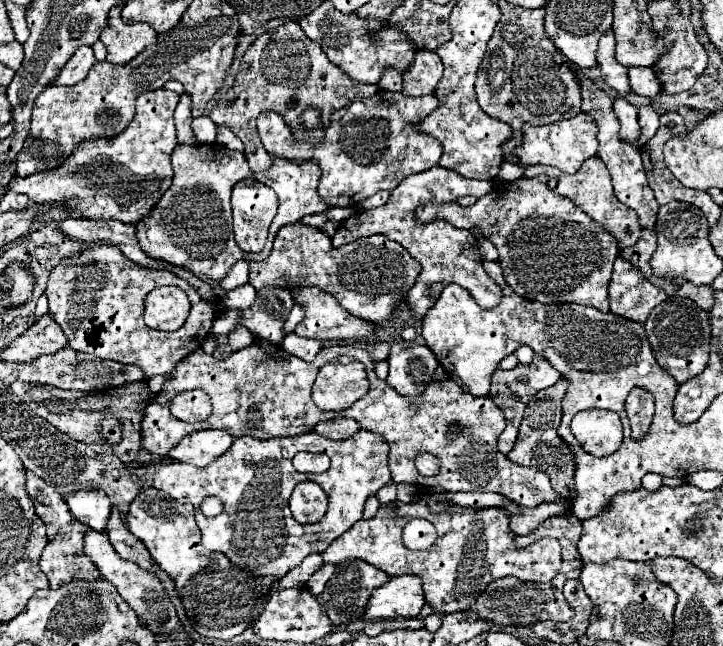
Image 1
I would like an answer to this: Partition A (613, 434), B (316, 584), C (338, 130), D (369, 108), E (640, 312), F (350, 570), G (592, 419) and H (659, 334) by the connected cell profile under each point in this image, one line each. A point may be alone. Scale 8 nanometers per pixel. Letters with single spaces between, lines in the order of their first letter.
A G
B
C D
E
F
H

